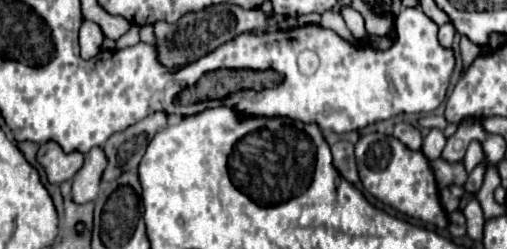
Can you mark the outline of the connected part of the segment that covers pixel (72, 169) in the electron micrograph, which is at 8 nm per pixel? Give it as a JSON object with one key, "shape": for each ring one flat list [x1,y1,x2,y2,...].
{"shape":[[48,141,40,145,38,161,46,167,48,179,52,183,62,183,72,179,84,165,84,155,80,151,66,153,56,141]]}

